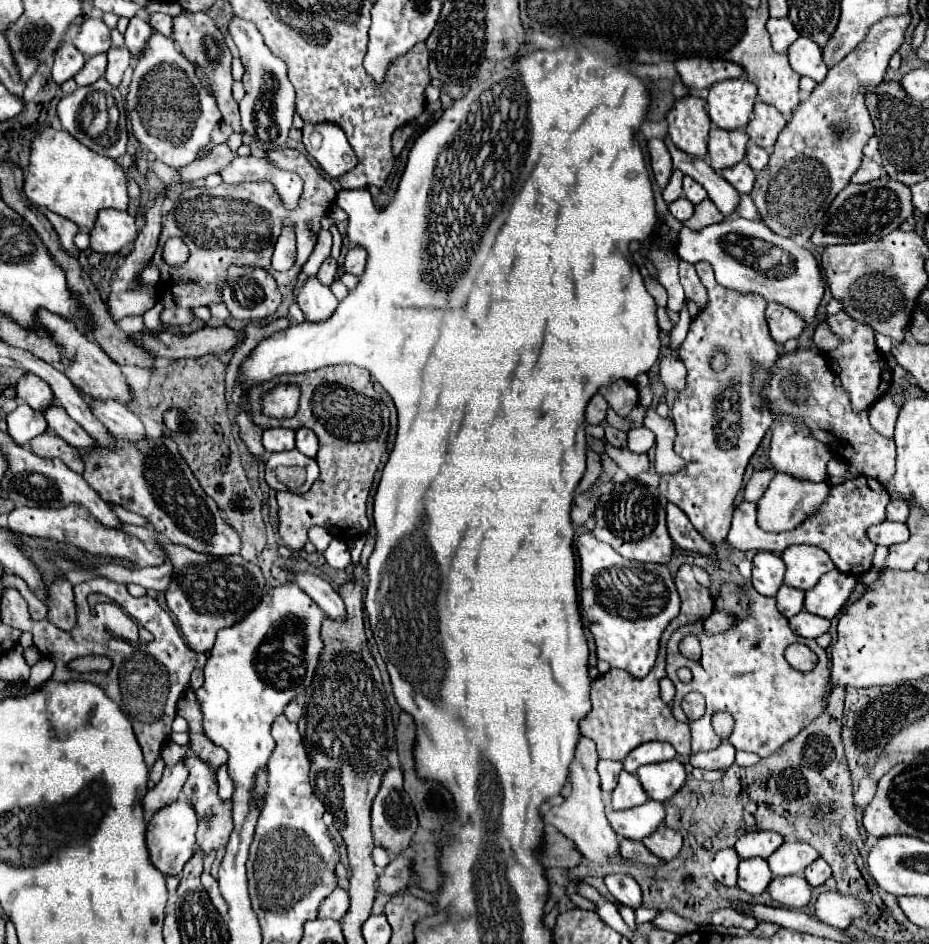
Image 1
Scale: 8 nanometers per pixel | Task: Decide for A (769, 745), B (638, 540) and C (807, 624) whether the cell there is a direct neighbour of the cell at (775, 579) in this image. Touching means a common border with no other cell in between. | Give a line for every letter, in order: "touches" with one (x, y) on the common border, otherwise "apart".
A: touches (760, 593)
B: apart
C: apart

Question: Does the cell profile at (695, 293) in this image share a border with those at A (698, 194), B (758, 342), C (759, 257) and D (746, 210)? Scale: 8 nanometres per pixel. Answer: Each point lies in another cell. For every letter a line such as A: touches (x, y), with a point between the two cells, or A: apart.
A: apart
B: touches (702, 285)
C: touches (686, 261)
D: apart

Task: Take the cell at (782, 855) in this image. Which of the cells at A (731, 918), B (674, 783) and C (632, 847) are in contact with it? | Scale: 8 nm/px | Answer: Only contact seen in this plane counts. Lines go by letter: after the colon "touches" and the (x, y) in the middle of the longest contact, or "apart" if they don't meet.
A: apart
B: apart
C: apart

